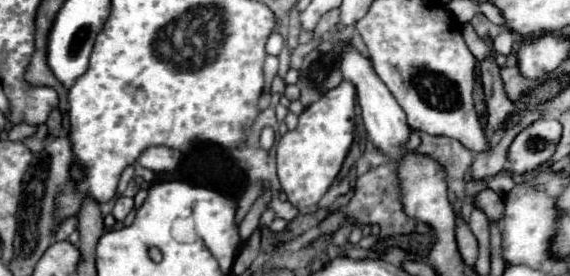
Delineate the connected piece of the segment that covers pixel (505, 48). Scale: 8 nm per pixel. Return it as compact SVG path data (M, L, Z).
M503 29L503 31L495 37L495 41L493 41L493 49L495 49L495 53L509 55L509 53L511 53L511 45L513 45L513 41L515 41L513 33L509 33L507 29Z

